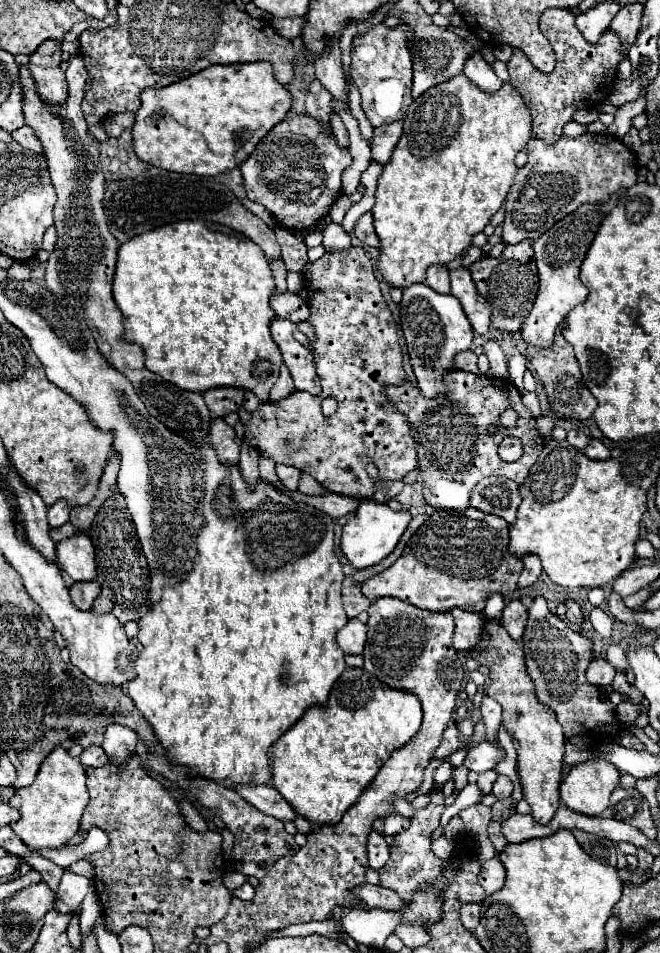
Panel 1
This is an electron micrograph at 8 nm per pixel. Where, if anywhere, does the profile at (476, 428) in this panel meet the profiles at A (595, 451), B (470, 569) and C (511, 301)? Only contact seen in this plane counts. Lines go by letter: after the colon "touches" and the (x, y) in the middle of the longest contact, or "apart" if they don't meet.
A: apart
B: touches (454, 511)
C: apart

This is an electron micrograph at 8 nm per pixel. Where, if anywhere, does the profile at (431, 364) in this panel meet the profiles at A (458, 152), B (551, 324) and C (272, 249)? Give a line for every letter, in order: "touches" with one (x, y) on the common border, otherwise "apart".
A: touches (414, 283)
B: apart
C: apart

